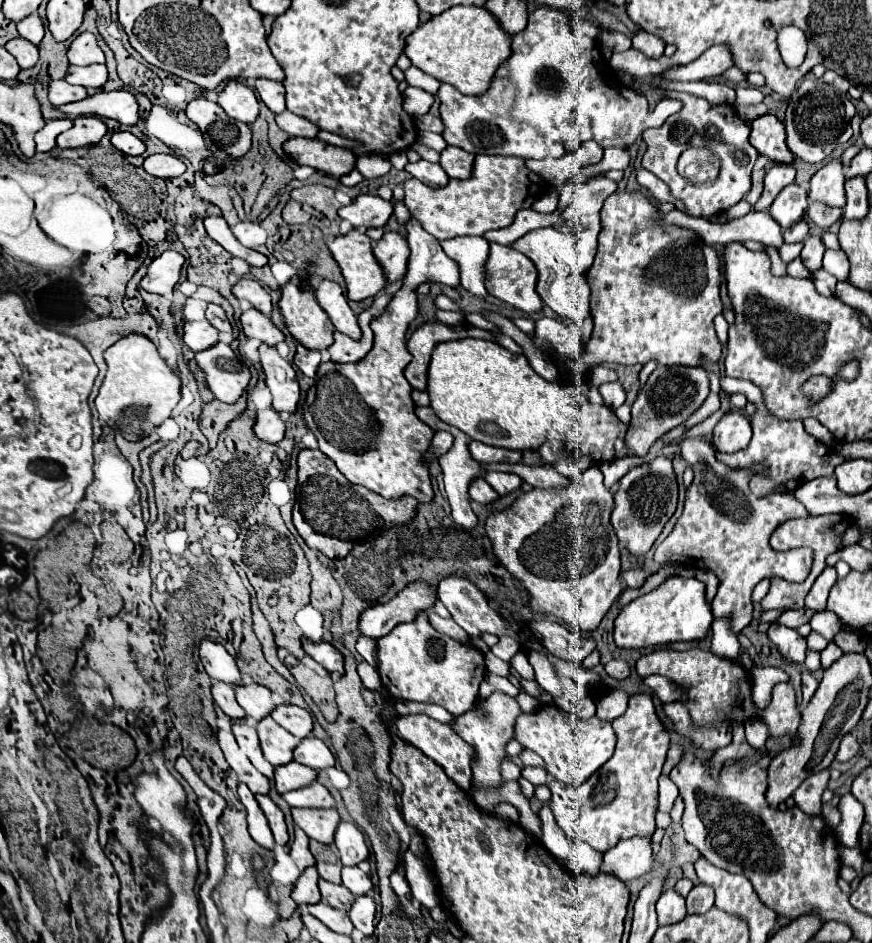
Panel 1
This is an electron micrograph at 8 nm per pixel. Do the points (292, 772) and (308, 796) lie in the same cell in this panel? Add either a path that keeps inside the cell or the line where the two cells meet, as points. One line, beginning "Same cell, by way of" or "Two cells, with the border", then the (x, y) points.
Two cells, with the border (283, 795), (285, 793), (288, 793), (289, 791), (296, 791), (297, 789), (308, 787), (309, 785), (312, 785), (313, 783), (317, 782)

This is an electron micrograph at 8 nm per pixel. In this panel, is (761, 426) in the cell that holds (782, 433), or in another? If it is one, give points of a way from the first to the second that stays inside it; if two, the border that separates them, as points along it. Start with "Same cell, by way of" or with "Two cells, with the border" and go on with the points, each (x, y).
Same cell, by way of (773, 421)

